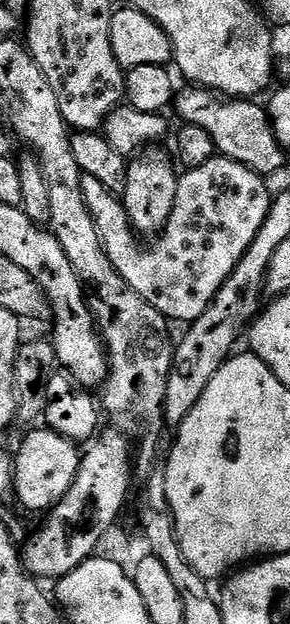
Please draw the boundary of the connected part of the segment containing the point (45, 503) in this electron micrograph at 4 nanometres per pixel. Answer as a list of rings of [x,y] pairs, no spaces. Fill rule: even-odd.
[[[48,428],[33,430],[21,442],[21,451],[16,451],[17,498],[31,510],[48,512],[67,496],[75,476],[79,472],[82,451],[78,443],[64,438]]]

